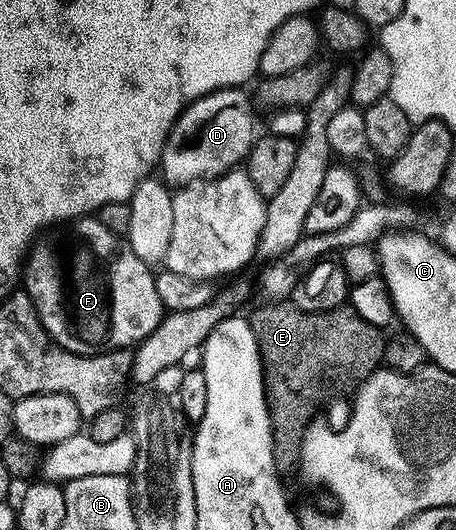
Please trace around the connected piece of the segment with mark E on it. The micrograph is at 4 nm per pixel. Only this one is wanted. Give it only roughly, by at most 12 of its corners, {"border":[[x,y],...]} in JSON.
{"border":[[348,306],[248,313],[278,469],[305,420],[382,367],[386,337]]}

